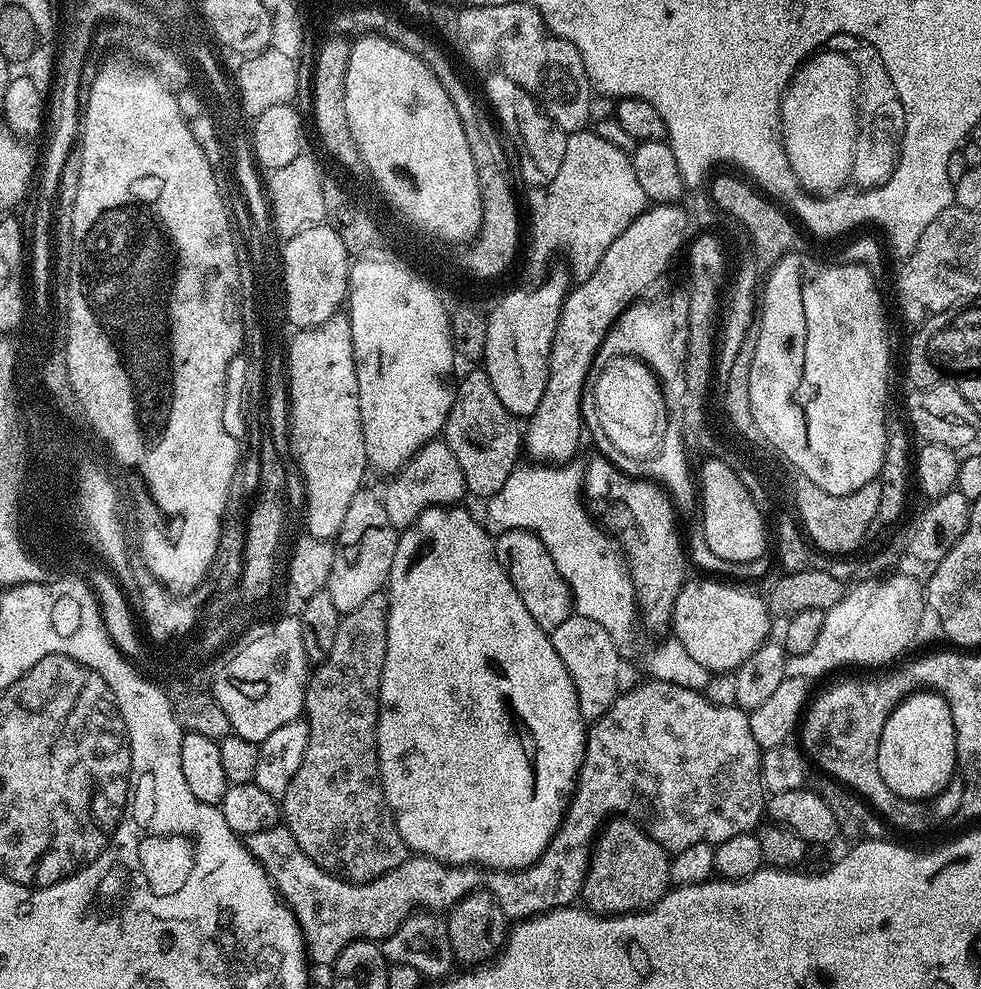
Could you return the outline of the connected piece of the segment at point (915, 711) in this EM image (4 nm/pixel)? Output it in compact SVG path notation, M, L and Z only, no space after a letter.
M917 690L896 705L878 742L878 770L894 794L911 800L930 800L954 779L958 772L954 718L937 692Z

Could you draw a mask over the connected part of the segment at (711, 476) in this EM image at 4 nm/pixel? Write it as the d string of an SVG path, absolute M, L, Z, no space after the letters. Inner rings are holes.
M709 462L706 466L702 466L698 469L698 516L699 519L704 519L702 521L702 527L704 530L704 536L706 540L706 546L710 548L710 550L718 556L718 558L726 559L727 557L732 557L733 560L742 560L743 562L750 562L751 559L756 559L759 556L765 555L766 547L768 544L768 534L770 538L770 532L767 527L763 527L760 524L760 519L758 515L756 515L756 509L752 507L751 500L748 500L749 495L747 494L747 488L742 482L739 481L739 474L735 471L734 468L731 468L727 465L726 462Z

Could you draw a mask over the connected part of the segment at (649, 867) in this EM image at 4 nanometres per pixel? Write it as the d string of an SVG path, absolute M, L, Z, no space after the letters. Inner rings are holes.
M612 818L600 829L592 846L592 859L584 879L582 900L602 916L643 912L657 904L670 888L670 853L645 834L635 820Z

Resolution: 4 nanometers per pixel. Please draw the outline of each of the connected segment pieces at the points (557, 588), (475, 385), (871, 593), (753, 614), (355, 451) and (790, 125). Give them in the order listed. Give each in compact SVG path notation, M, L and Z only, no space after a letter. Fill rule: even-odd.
M526 530L500 532L495 537L495 541L498 562L502 570L506 570L510 582L514 582L514 590L518 590L518 598L522 598L526 610L530 610L530 618L538 622L540 629L551 634L574 612L572 592L568 589L568 583L564 581L562 574L558 574L558 566L554 566L554 558L550 558L546 546L534 532Z
M483 370L472 372L461 384L457 383L452 397L452 409L448 415L448 420L444 423L442 439L445 444L454 450L454 458L458 458L458 466L462 466L462 478L464 479L465 489L476 496L490 498L506 486L506 478L518 466L516 460L522 456L522 424L517 417L512 415L506 406L502 406L498 394L494 394L494 386L490 382L488 373Z
M911 580L852 584L844 597L824 613L822 634L818 634L818 642L814 642L814 647L806 650L806 654L787 657L785 677L811 682L835 668L848 668L851 664L866 668L862 670L876 670L899 661L905 655L903 652L916 640L916 631L925 612L925 596L916 590L916 584Z
M706 578L710 580L692 580L689 579L680 588L678 598L672 607L672 618L670 628L673 628L674 639L682 642L682 646L686 646L690 658L694 658L694 662L702 662L702 666L708 668L709 673L731 673L739 668L740 664L746 662L748 658L759 647L764 645L769 639L768 620L770 621L770 613L767 603L763 599L760 600L752 592L743 592L740 588L731 588L731 583L719 584L719 579Z
M337 314L331 316L322 326L306 329L296 336L292 361L286 366L286 381L295 388L295 439L301 463L304 463L304 469L308 473L308 520L311 521L311 532L315 532L313 540L332 542L339 537L342 524L346 522L346 510L350 510L354 494L358 494L365 487L364 471L369 471L370 468L358 402L358 378L352 349L352 331L347 315Z
M822 56L814 60L809 68L796 76L796 88L784 104L784 117L780 120L780 133L784 135L784 153L795 183L805 193L816 198L828 198L844 188L850 175L850 166L854 166L854 142L859 135L853 125L854 74L846 70L840 56Z

